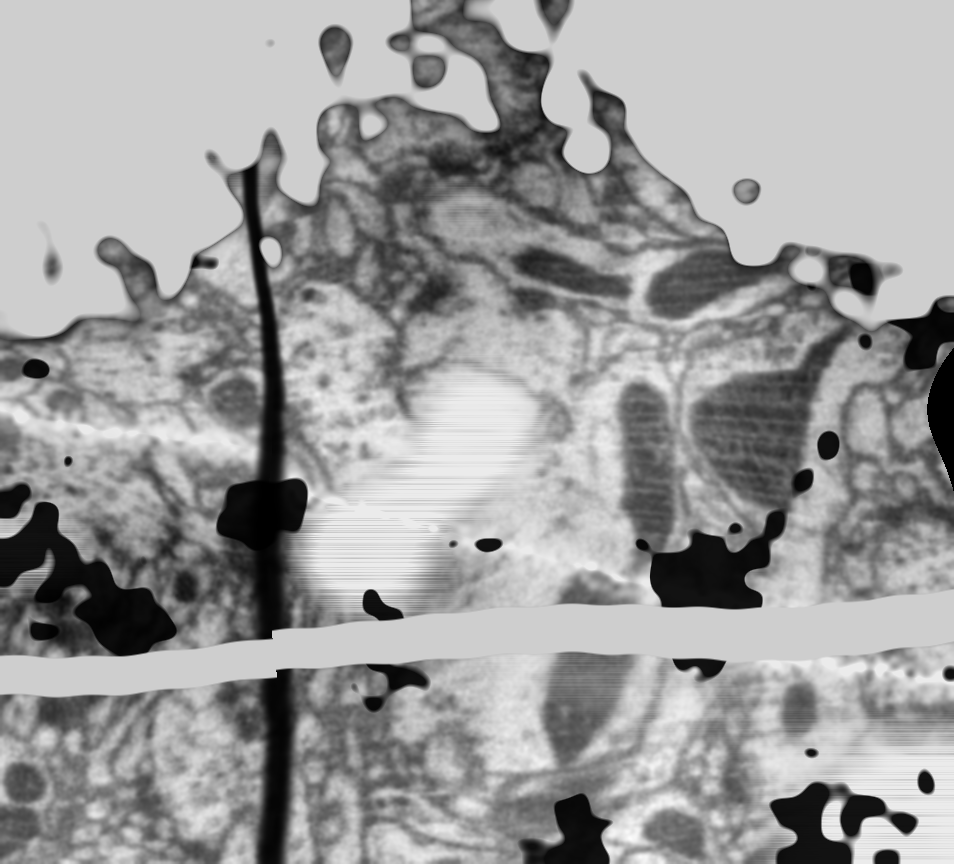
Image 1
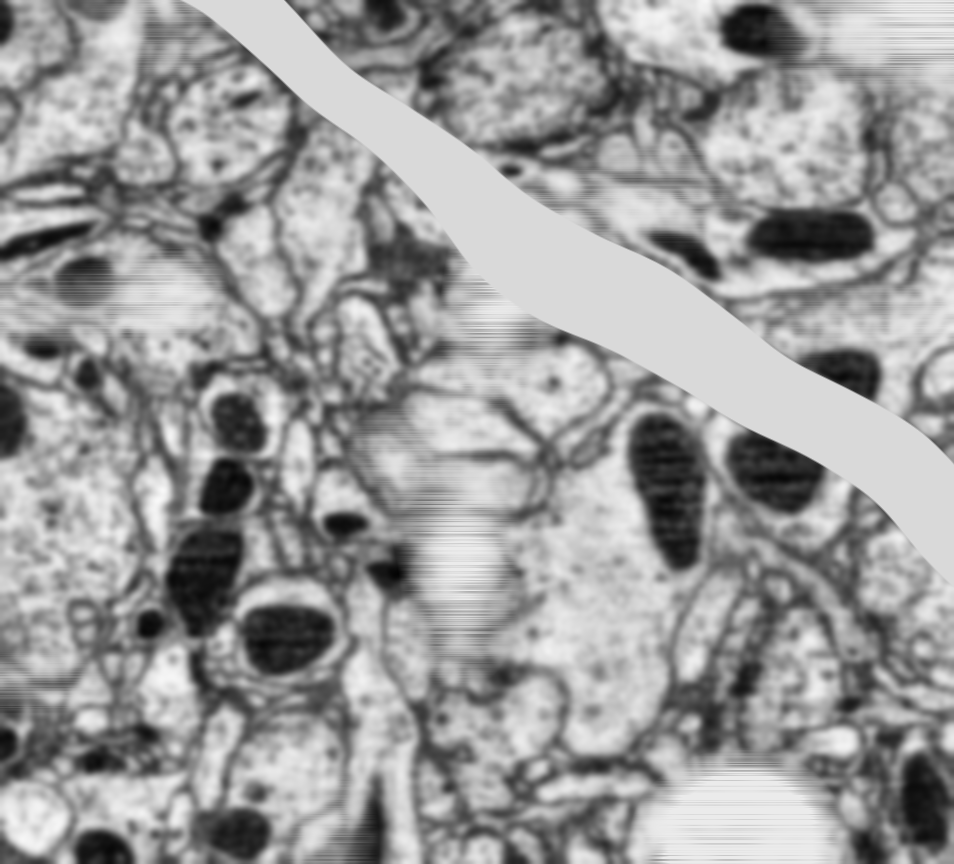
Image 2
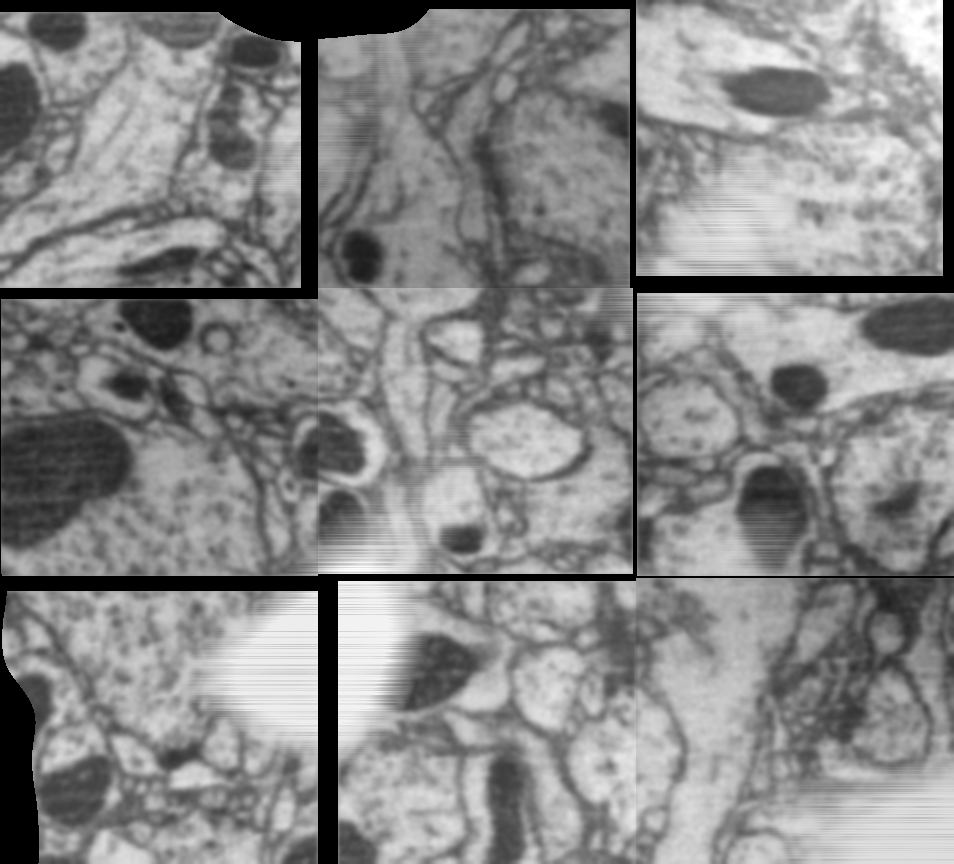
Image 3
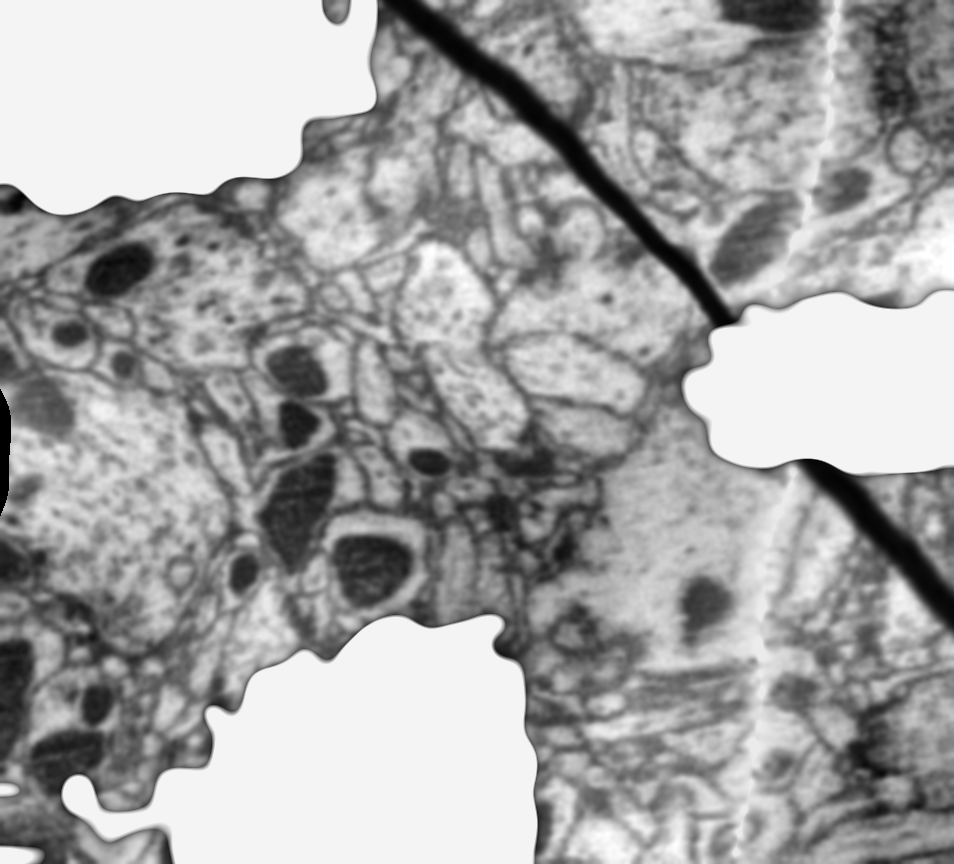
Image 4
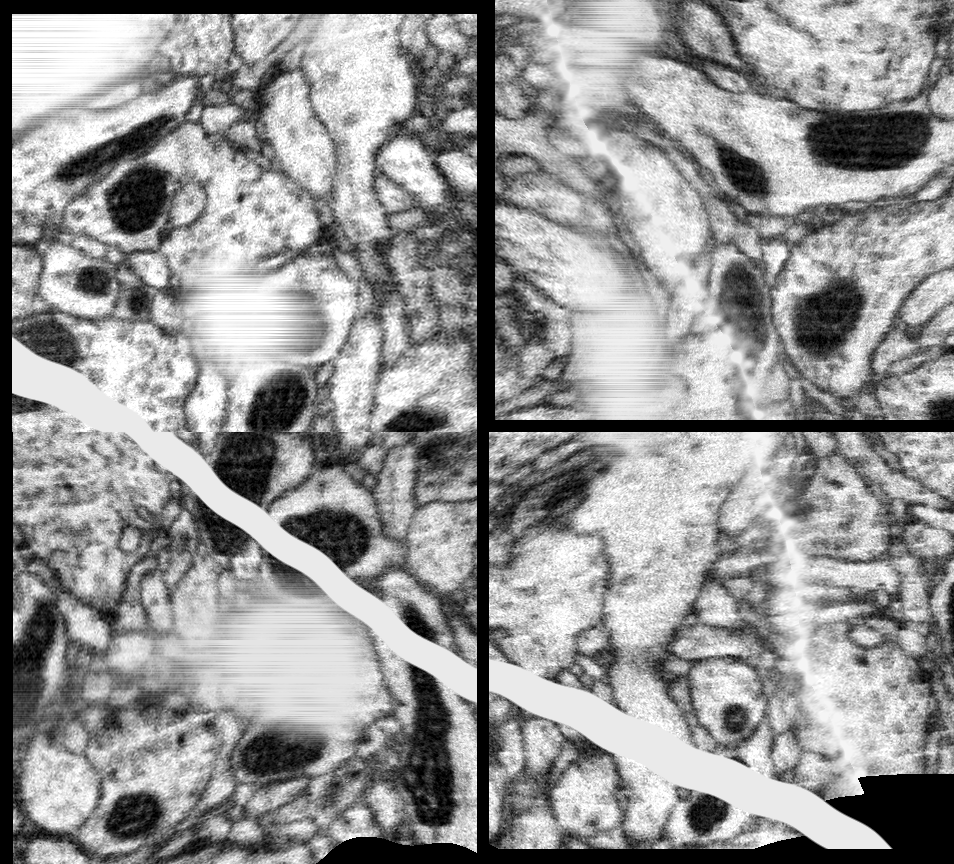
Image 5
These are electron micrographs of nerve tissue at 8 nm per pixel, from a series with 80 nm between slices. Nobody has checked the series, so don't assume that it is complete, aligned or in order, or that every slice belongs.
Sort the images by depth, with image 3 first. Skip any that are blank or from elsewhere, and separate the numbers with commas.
3, 5, 2, 4, 1

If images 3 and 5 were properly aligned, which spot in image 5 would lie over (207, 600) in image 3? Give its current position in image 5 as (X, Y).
(126, 471)

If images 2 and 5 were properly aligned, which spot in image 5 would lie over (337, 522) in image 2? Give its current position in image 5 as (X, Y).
(389, 431)

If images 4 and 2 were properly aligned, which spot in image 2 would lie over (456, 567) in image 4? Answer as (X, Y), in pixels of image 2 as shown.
(366, 638)

